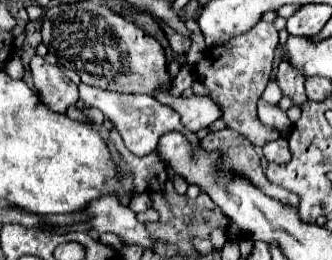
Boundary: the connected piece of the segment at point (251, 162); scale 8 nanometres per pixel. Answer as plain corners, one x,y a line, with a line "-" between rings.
224,128
220,132
212,132
200,144
208,150
222,150
224,162
228,162
232,170
240,170
240,174
248,174
248,178
252,178
252,182
256,182
256,186
260,186
264,194
280,196
280,200
292,202
294,206
298,206
296,194
288,194
280,186
274,186
268,182
268,178
262,172
256,148
252,146
252,142
242,138
242,134
236,134
236,130

